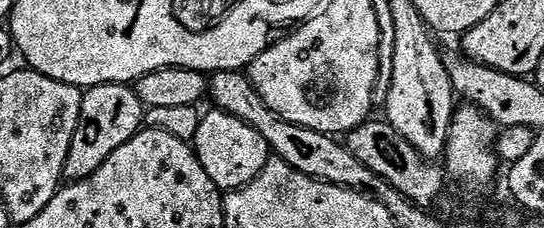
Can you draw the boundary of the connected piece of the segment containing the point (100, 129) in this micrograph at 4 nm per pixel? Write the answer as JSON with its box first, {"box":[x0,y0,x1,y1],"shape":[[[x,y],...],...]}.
{"box":[64,84,146,180],"shape":[[[128,84],[93,86],[84,94],[82,112],[78,116],[78,128],[74,140],[70,140],[70,152],[66,156],[64,178],[79,180],[88,178],[116,151],[124,146],[145,125],[146,108],[135,89]]]}

